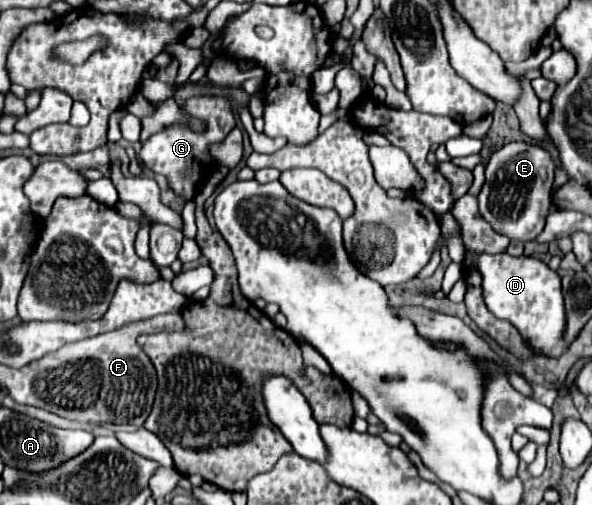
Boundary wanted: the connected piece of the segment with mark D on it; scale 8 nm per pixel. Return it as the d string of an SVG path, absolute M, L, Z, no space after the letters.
M481 254L475 258L477 268L483 276L483 296L487 308L501 320L509 320L519 334L543 356L547 358L559 358L569 344L563 340L565 330L565 310L563 310L563 296L561 296L561 278L557 272L553 272L545 262L531 258L531 256L509 256L509 254Z

